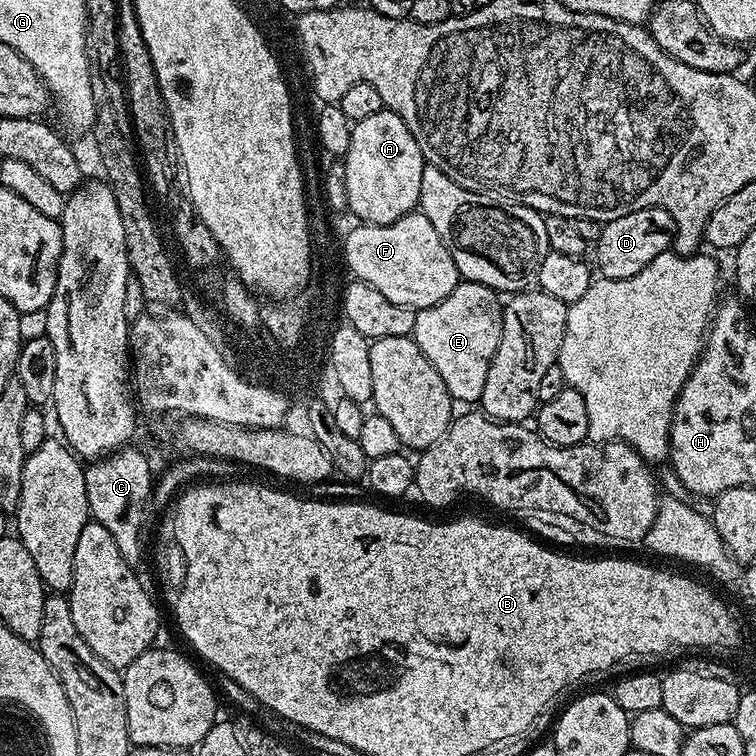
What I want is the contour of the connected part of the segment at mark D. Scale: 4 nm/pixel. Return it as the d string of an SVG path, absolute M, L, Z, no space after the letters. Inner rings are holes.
M643 208L622 214L622 218L614 218L603 225L601 236L594 243L595 267L598 272L600 267L599 275L606 280L634 278L634 274L638 274L638 270L646 270L658 254L673 247L675 234L674 218L670 218L670 214L661 208Z

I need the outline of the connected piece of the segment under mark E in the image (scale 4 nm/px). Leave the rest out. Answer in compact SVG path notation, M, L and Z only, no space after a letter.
M471 282L457 284L442 302L417 311L412 336L430 366L446 382L453 401L465 400L472 406L482 398L482 386L486 386L486 374L498 350L503 321L501 297L485 284Z

